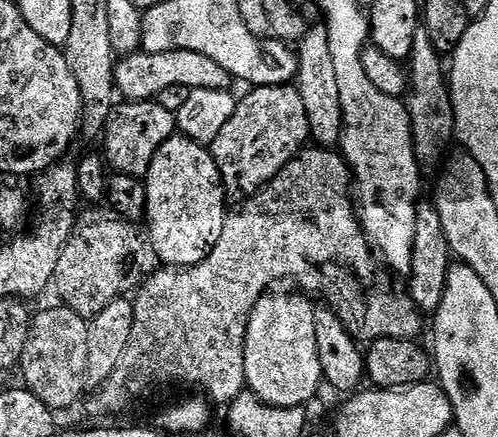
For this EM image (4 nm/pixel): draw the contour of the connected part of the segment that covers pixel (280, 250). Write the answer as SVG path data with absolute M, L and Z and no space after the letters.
M308 149L300 150L299 154L294 159L289 161L289 165L285 165L281 169L281 173L277 173L277 177L273 177L267 182L266 187L260 191L256 191L254 195L246 200L247 203L240 211L235 211L226 216L223 220L223 228L219 230L219 236L215 239L215 244L211 247L211 252L201 262L192 267L177 267L174 269L159 269L156 275L148 274L144 278L141 286L138 288L137 294L134 296L135 304L135 320L133 321L133 329L129 337L129 345L125 349L125 353L121 357L121 361L117 361L117 369L113 373L109 373L109 377L100 387L94 388L90 392L91 400L87 403L87 411L93 418L99 419L95 421L107 421L110 415L123 415L131 406L134 405L135 399L142 397L146 391L151 391L154 387L188 387L188 392L198 393L200 396L206 397L212 404L223 403L230 405L236 398L244 394L247 387L247 378L245 377L245 341L247 340L247 322L253 313L253 309L257 305L257 301L268 290L270 283L275 282L285 276L289 277L304 294L314 297L319 295L326 303L324 303L332 311L332 314L343 323L350 333L357 335L363 328L369 333L370 338L376 339L412 339L418 336L418 331L421 327L421 317L414 303L399 295L395 295L391 291L381 290L379 295L371 296L367 305L361 300L361 287L356 277L347 271L341 265L349 265L354 267L359 275L367 275L371 271L371 255L373 251L367 241L366 235L362 232L362 227L358 223L358 218L355 216L355 207L350 199L350 196L344 194L344 189L347 190L351 185L350 168L347 163L338 155L330 155L330 150L315 149L319 151L307 151Z

